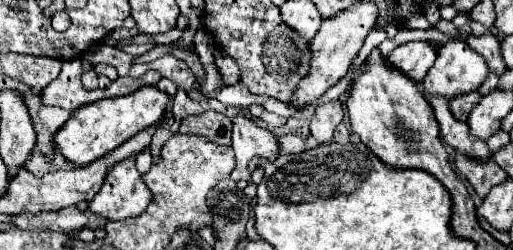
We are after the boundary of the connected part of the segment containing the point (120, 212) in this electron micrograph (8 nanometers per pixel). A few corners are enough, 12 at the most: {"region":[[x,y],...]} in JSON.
{"region":[[136,156],[108,168],[88,210],[108,220],[142,214],[152,194]]}

